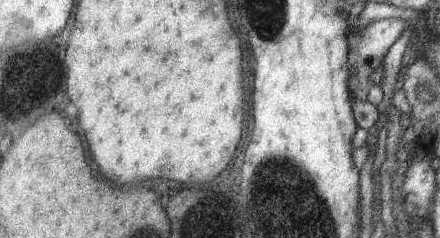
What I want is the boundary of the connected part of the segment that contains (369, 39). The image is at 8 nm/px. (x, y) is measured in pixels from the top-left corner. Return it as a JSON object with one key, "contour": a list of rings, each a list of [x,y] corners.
{"contour":[[[358,17],[353,22],[353,28],[355,29],[353,36],[357,44],[352,48],[348,48],[347,63],[350,73],[348,77],[348,90],[352,99],[352,114],[356,126],[367,130],[373,126],[373,123],[377,121],[379,116],[377,108],[367,101],[368,89],[372,86],[368,77],[373,69],[381,65],[381,60],[389,50],[389,47],[401,35],[407,27],[408,22],[399,18],[385,18],[384,20],[371,22],[365,28],[361,28],[357,33],[357,20]]]}

